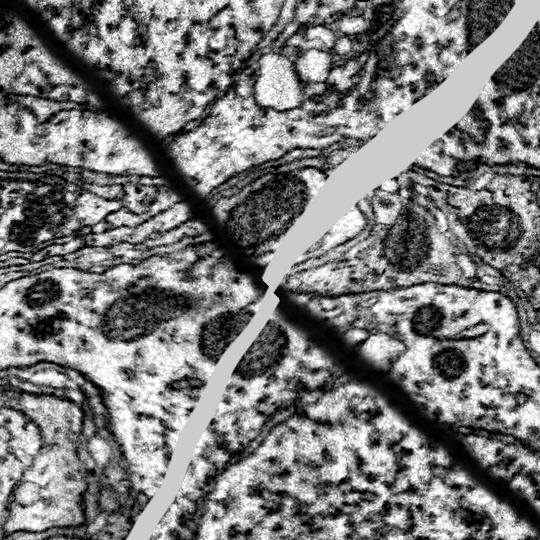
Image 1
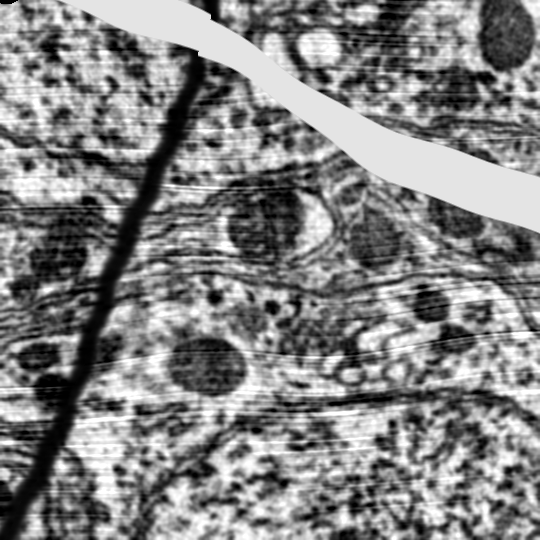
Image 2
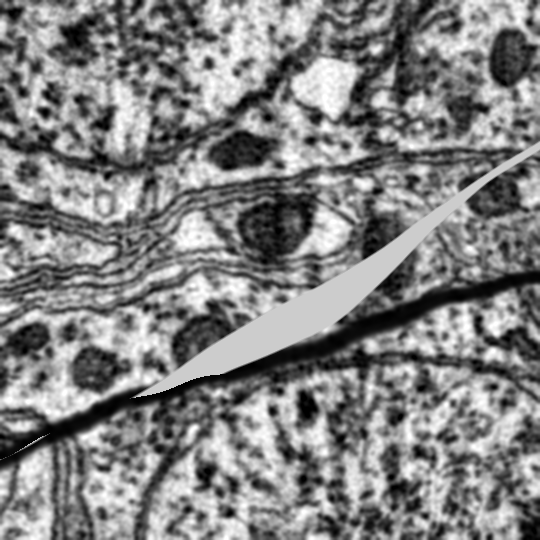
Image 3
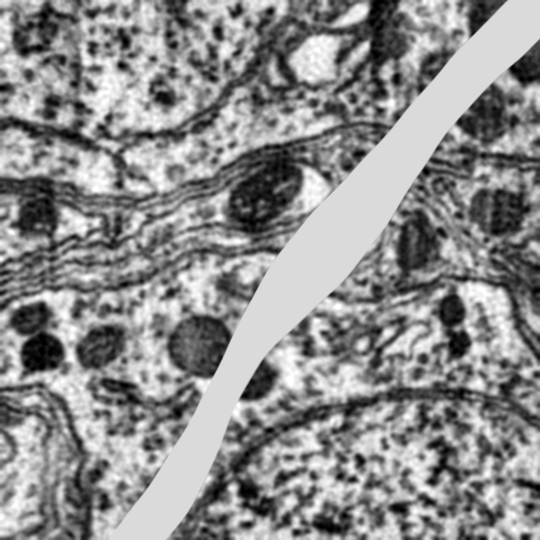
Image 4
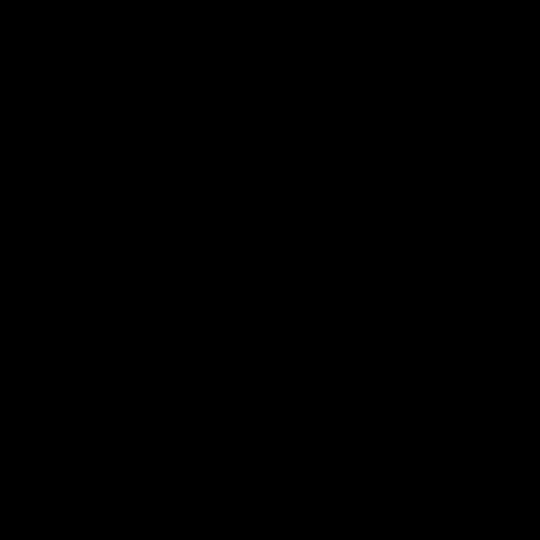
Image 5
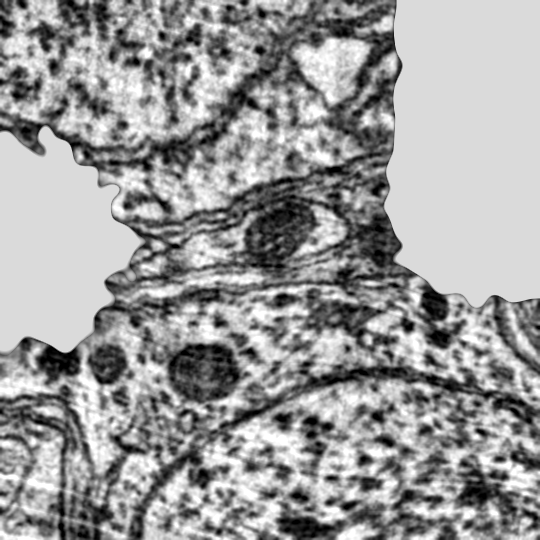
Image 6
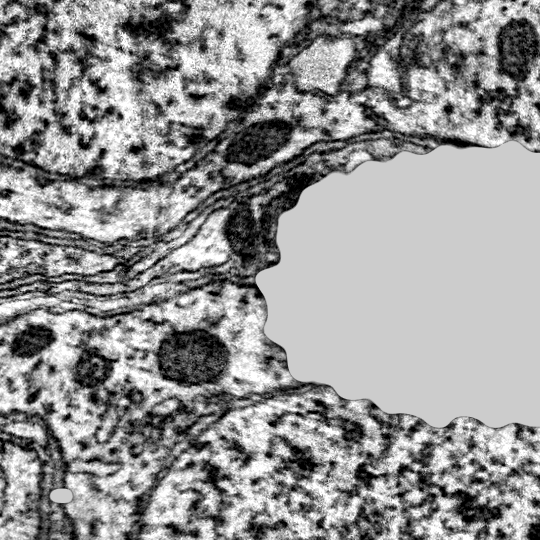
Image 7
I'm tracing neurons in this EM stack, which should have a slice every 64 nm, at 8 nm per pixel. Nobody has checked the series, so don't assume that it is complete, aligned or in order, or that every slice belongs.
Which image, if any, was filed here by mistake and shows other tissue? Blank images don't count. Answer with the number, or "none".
none

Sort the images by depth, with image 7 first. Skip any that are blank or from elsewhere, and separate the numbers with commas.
7, 3, 6, 4, 2, 1

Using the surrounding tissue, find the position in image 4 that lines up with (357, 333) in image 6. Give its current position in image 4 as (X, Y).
(381, 357)

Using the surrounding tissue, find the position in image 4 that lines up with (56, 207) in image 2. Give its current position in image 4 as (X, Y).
(28, 177)

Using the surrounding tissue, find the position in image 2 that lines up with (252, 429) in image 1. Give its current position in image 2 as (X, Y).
(208, 442)

